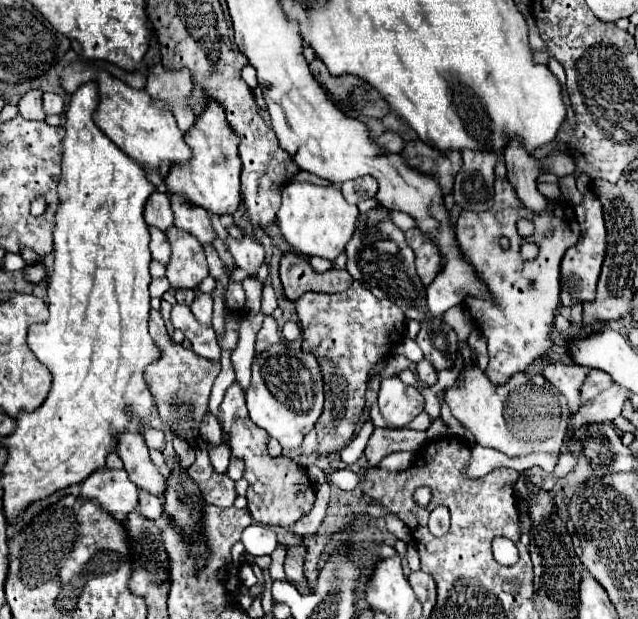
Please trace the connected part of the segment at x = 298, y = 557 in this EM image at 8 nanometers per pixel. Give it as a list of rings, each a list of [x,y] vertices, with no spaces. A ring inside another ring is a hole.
[[[286,545],[284,573],[290,579],[290,583],[300,585],[300,587],[312,591],[308,581],[306,581],[306,577],[304,577],[304,553],[306,553],[304,545]]]

